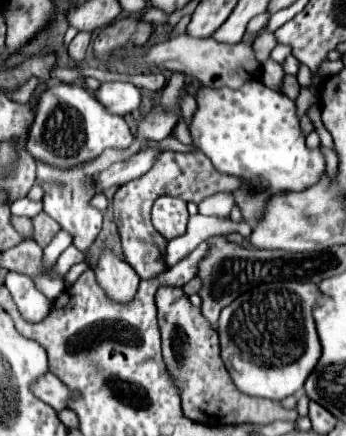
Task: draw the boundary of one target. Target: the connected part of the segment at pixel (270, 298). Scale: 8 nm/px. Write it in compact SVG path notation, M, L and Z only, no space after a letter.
M284 281L284 283L264 283L238 299L234 299L218 319L218 337L220 337L220 357L228 365L228 371L236 383L236 387L252 397L266 397L266 399L284 399L294 395L304 387L304 381L316 367L322 345L316 333L316 323L312 317L312 309L318 305L328 305L330 297L326 297L318 285L314 283L298 283L298 281Z

